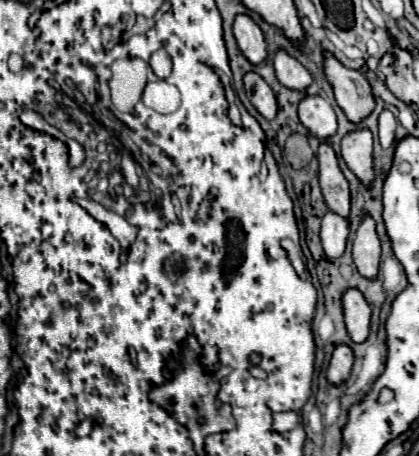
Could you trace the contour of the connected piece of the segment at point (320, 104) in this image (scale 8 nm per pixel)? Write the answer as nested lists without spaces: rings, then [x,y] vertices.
[[[306,96],[298,106],[298,116],[308,132],[324,142],[336,134],[336,114],[322,96]]]

